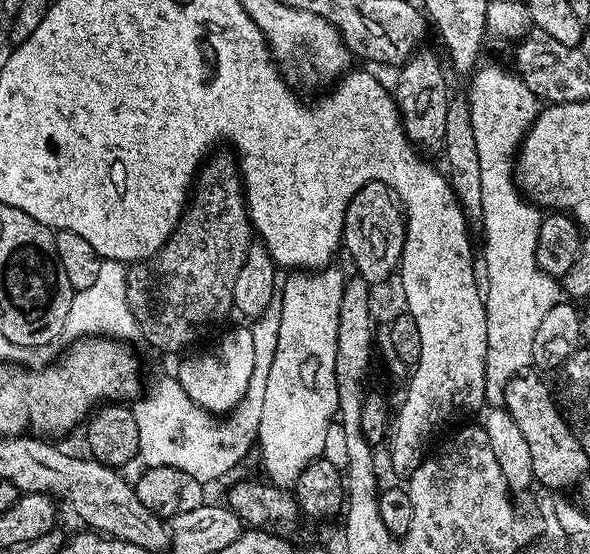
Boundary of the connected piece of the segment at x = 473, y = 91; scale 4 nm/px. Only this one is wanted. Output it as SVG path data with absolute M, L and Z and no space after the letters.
M496 64L477 67L471 73L472 85L466 99L470 122L474 126L474 142L478 142L478 166L482 170L482 225L484 224L484 264L488 267L488 288L483 293L486 310L486 386L484 399L489 405L504 403L506 386L515 376L533 367L534 330L538 330L542 318L562 296L561 289L553 277L541 270L536 261L538 226L542 219L541 209L522 195L514 175L514 165L520 144L528 128L536 120L542 104L535 94L521 82L515 71L499 68Z

